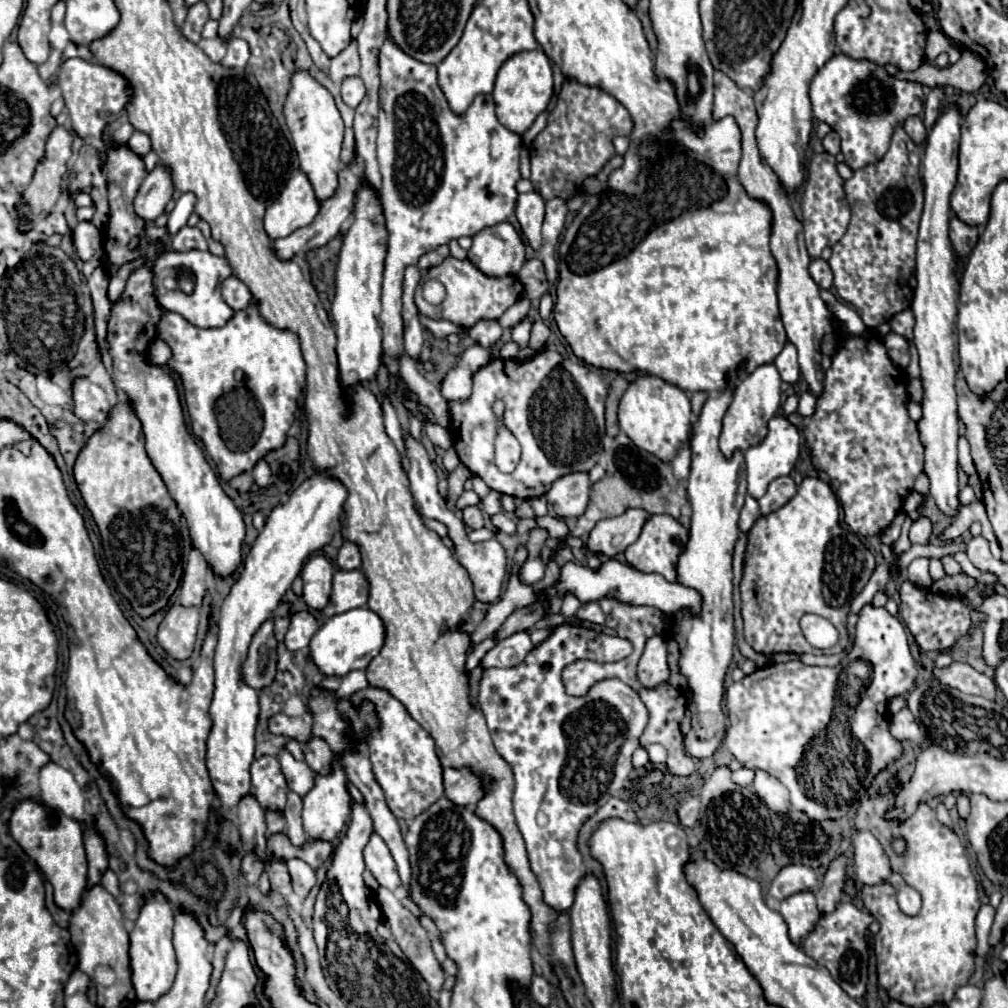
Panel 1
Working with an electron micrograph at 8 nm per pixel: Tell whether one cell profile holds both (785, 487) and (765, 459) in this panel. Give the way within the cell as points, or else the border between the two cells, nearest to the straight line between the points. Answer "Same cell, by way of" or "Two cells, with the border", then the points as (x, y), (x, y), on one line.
Two cells, with the border (758, 500), (761, 499), (763, 495), (765, 495), (767, 489), (769, 488), (769, 485), (775, 479), (778, 479), (779, 477), (793, 475)

